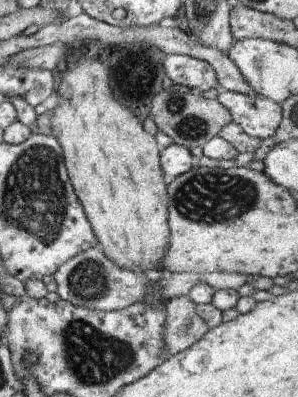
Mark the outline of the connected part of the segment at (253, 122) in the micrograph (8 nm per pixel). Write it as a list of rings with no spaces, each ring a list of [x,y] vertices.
[[[222,90],[217,98],[226,110],[229,110],[232,121],[250,136],[261,140],[276,134],[280,123],[282,122],[282,107],[269,98],[255,94],[241,94],[232,91]]]

